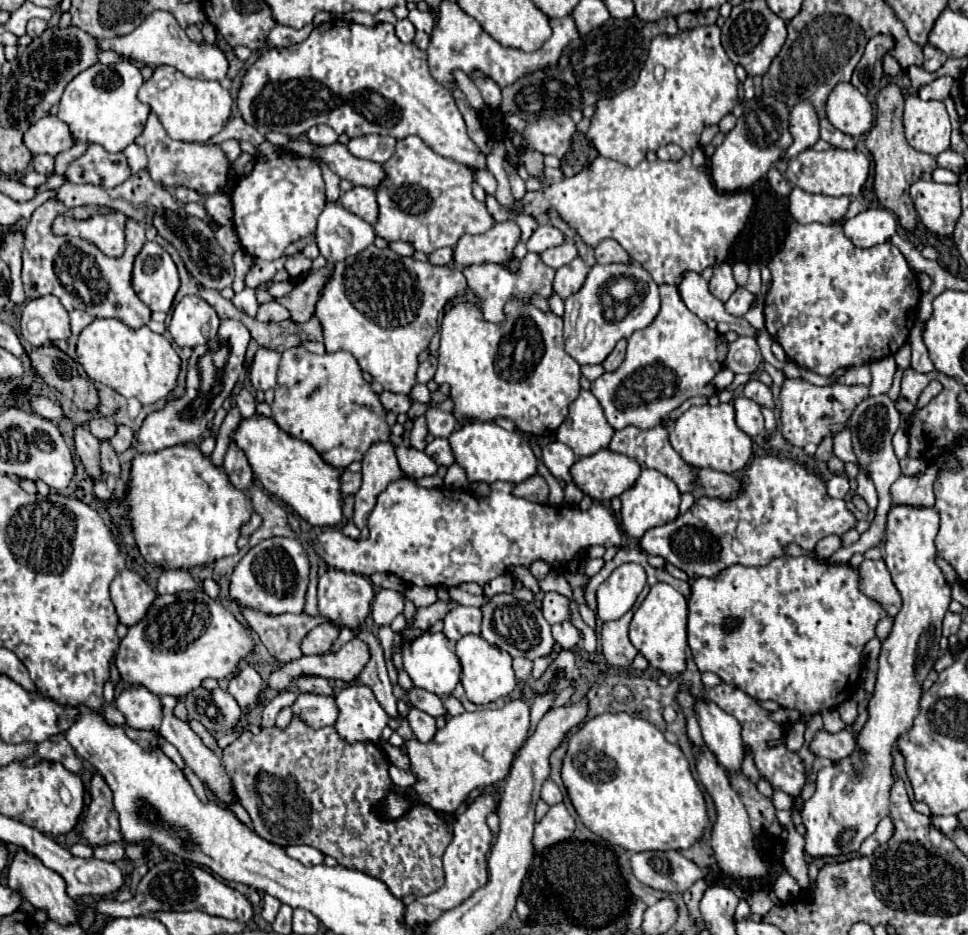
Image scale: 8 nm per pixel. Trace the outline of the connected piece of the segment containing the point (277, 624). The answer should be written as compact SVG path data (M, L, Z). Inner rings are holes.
M242 608L242 614L248 620L248 624L258 632L262 644L268 648L268 652L278 662L290 662L290 660L300 658L302 656L300 642L312 630L312 626L318 626L322 622L330 622L322 616L316 616L312 620L306 612L266 616L262 612Z

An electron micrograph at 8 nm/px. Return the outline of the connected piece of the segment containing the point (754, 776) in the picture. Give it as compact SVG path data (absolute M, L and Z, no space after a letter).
M746 750L746 752L744 752L742 770L744 770L744 774L746 774L746 776L748 776L752 782L758 782L758 778L760 778L760 772L756 770L756 764L752 762L752 754L750 754L750 750Z

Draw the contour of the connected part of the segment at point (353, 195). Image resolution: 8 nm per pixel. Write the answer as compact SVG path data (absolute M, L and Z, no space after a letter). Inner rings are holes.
M354 186L352 190L344 192L340 196L340 206L344 206L348 212L360 216L362 220L366 220L368 224L376 224L378 218L378 202L376 202L376 194L372 188L364 188L364 186Z

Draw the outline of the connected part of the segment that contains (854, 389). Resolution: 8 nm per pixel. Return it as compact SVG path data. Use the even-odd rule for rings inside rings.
M894 356L880 358L880 362L872 362L870 370L872 370L872 386L844 386L844 384L814 386L802 378L784 378L784 384L780 388L780 422L782 422L780 432L786 438L786 442L798 448L804 448L806 444L818 444L824 436L838 434L846 426L852 410L864 398L886 394L892 384L892 376L896 372Z

